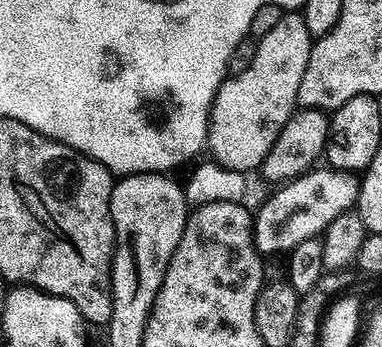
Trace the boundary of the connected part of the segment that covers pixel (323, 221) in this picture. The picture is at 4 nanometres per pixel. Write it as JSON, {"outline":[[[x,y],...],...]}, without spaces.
{"outline":[[[312,167],[307,172],[301,173],[299,176],[286,180],[279,186],[277,193],[272,193],[264,201],[264,206],[254,213],[254,236],[256,238],[256,249],[262,255],[268,253],[280,253],[291,251],[294,247],[298,247],[298,243],[302,243],[302,239],[310,239],[311,237],[320,237],[328,224],[334,219],[338,219],[338,215],[349,212],[355,206],[358,195],[360,194],[360,183],[357,174],[347,173],[341,169],[333,169],[331,167]]]}

